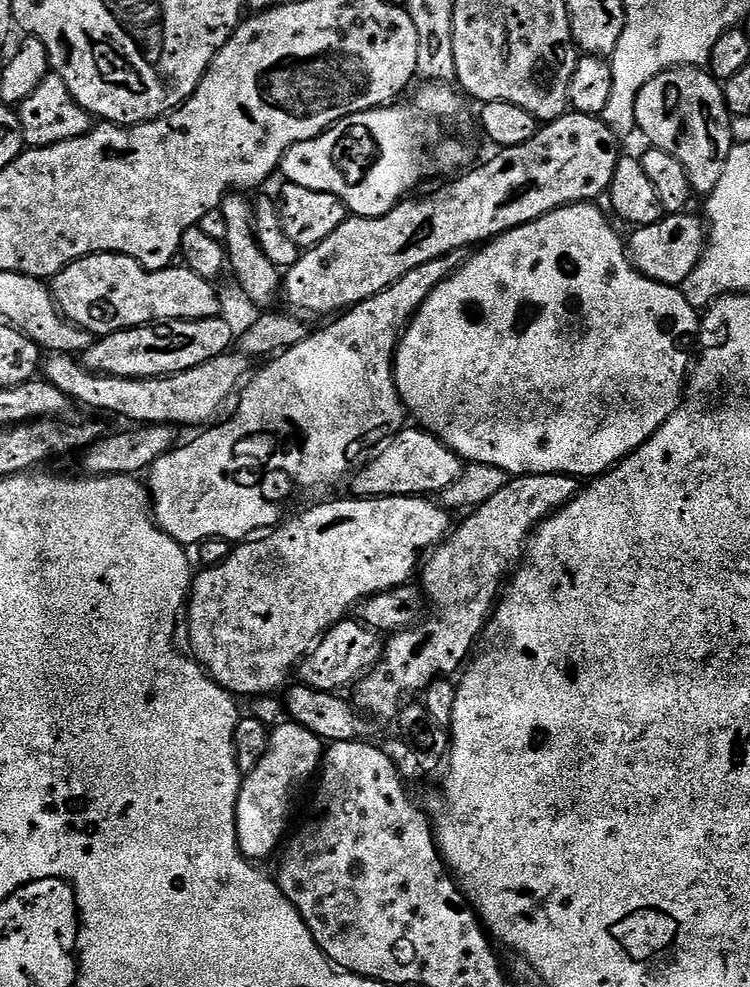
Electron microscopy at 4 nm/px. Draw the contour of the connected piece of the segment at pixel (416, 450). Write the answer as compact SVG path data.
M405 426L351 477L351 480L353 479L351 495L356 498L374 496L428 498L433 495L431 492L441 494L446 491L465 468L465 461L461 460L451 448L447 448L437 436L425 432L419 426Z

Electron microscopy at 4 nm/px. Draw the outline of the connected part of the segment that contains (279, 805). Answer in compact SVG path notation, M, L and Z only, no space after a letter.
M285 722L269 731L268 745L258 766L241 779L236 803L238 846L247 860L264 862L260 860L266 859L276 847L281 847L288 819L292 816L292 791L303 780L311 781L317 775L321 759L321 740L301 724Z

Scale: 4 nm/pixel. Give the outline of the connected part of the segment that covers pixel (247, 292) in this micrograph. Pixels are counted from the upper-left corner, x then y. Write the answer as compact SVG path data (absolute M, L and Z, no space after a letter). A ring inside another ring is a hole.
M229 194L225 196L220 204L219 211L222 218L226 218L226 234L222 241L226 249L226 264L236 275L236 280L240 283L240 288L244 291L244 296L253 304L256 310L268 310L273 307L276 296L282 292L282 272L262 254L262 246L258 246L256 237L256 222L254 219L254 204L251 199L247 200L244 194Z

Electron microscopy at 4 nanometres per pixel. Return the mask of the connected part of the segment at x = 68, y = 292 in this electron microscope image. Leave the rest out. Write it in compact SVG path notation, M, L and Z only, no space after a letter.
M116 252L84 256L67 264L50 280L52 296L61 316L96 338L127 328L142 328L153 322L219 317L220 296L216 286L213 281L191 272L187 266L148 272L134 258L119 256Z

